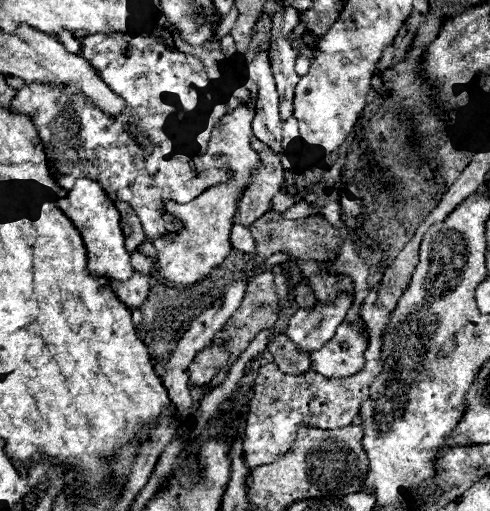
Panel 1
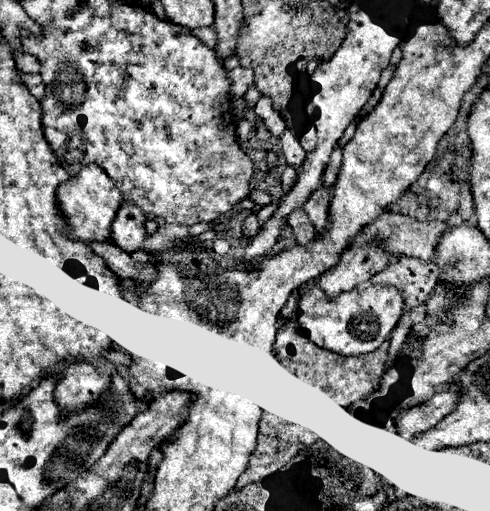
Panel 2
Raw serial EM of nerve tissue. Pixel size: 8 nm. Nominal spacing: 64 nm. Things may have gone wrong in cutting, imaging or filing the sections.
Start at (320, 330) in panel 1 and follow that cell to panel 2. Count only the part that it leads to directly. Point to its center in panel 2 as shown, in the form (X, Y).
(357, 264)

